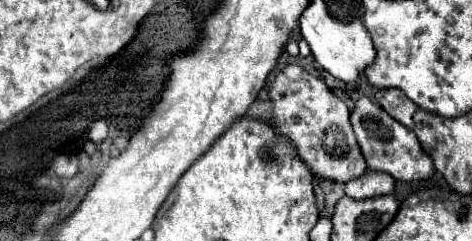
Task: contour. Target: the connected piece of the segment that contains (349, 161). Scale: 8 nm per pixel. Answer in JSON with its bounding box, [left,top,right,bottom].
[269,66,367,182]

